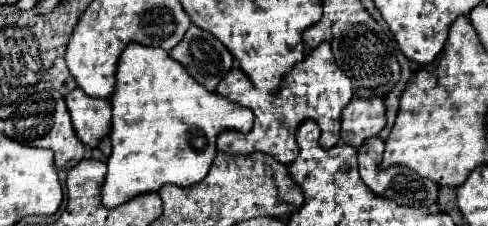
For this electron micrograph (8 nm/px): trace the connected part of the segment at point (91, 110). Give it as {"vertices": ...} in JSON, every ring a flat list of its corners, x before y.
{"vertices":[[73,88,65,96,73,128,79,140,87,146,97,146,97,142,109,134,111,126,111,104,107,98,91,98,81,88]]}

